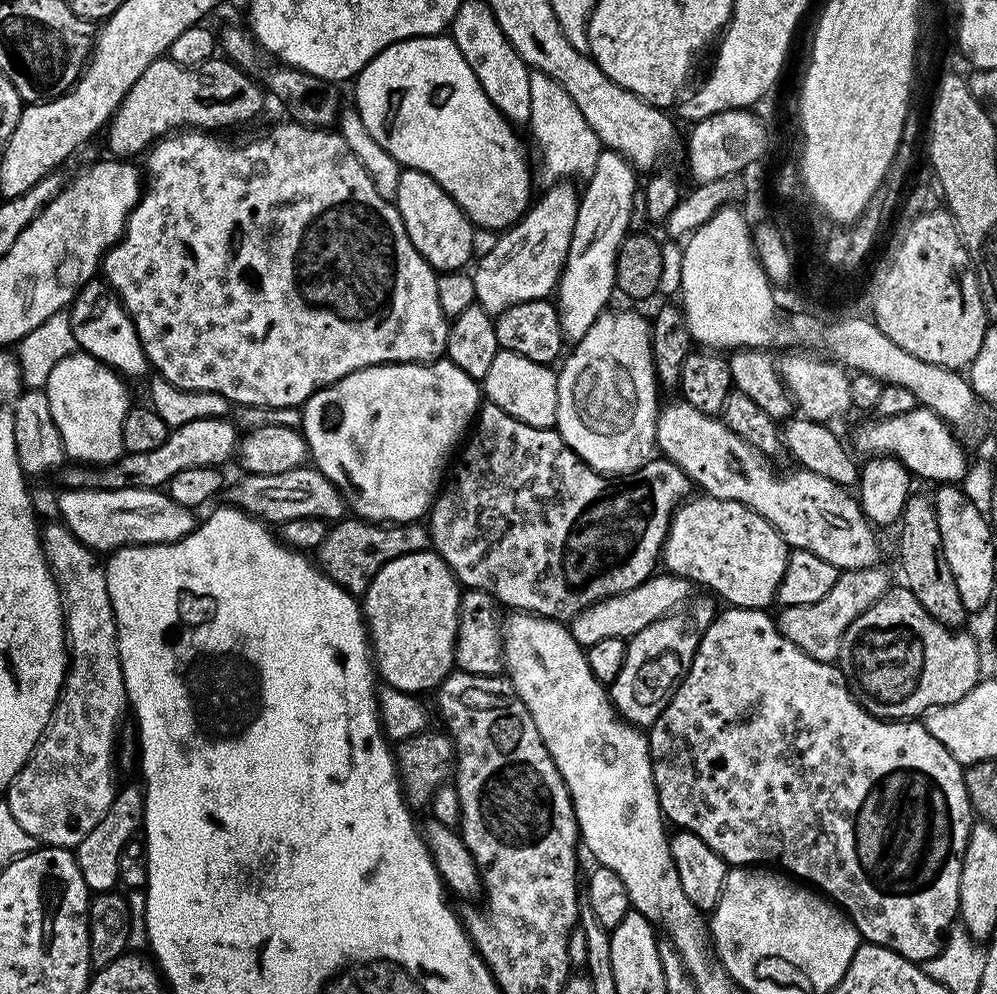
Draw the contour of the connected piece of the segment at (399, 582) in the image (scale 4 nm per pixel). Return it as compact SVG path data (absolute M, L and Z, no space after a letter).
M435 550L394 558L394 562L386 562L386 566L382 566L378 574L374 574L374 582L370 582L362 597L362 611L370 637L374 667L379 679L387 687L413 694L428 691L431 693L439 689L441 682L448 677L449 672L453 671L456 662L458 606L461 591L460 581Z

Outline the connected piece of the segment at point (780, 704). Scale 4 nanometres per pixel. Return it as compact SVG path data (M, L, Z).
M731 606L725 607L725 609L725 612L724 609L717 611L716 617L713 618L706 630L706 634L702 634L702 642L698 642L698 650L694 654L694 662L690 666L686 678L670 698L666 710L662 710L660 717L652 723L651 728L647 729L646 732L648 749L652 759L652 777L656 783L656 793L658 794L663 819L669 825L676 824L672 826L677 829L698 834L698 838L702 838L702 842L706 842L706 846L710 846L710 850L714 850L714 854L721 856L724 863L729 866L775 866L777 869L791 874L797 881L807 882L813 889L819 890L829 901L835 902L843 909L848 919L852 921L853 926L858 929L861 937L867 943L877 944L886 950L894 950L894 954L913 962L923 962L934 958L940 953L946 939L946 933L953 927L960 911L958 906L958 881L962 879L962 854L966 850L966 838L970 834L974 823L972 804L968 801L966 786L964 785L964 768L950 754L950 750L946 750L946 746L942 746L942 742L938 742L938 738L934 738L934 734L930 734L930 730L924 728L923 723L912 718L906 720L881 720L871 716L852 696L846 678L839 667L835 663L824 664L821 660L810 658L810 654L806 654L801 648L794 646L794 642L790 642L790 638L786 638L780 633L779 623L773 617L771 620L765 609L734 608Z

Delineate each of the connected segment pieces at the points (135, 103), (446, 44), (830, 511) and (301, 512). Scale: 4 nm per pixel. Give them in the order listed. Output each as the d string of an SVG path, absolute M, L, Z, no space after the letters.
M167 58L155 60L146 66L146 70L142 70L142 78L130 86L118 110L106 125L108 148L112 151L109 153L116 158L136 158L132 156L139 152L140 155L147 153L156 141L177 130L224 130L220 128L227 124L244 124L263 110L264 100L266 93L263 87L226 58L213 58L197 68L178 66L178 62Z
M451 35L415 36L409 40L391 44L389 48L379 52L377 56L360 71L360 75L355 77L354 85L355 84L356 101L354 101L354 107L356 111L359 112L362 122L366 126L366 130L370 130L374 142L378 142L378 146L386 148L388 153L404 168L413 168L422 174L426 174L430 178L434 178L434 182L454 200L459 208L464 211L469 222L477 229L496 228L495 230L507 230L528 211L530 199L528 200L528 176L524 173L524 148L520 145L519 138L512 133L514 128L513 125L509 123L507 117L503 116L502 113L491 104L490 98L486 98L486 90L482 90L482 86L478 82L474 70L470 70L470 66L462 58L462 54L458 50L458 46L452 40Z
M676 398L673 404L659 409L656 418L656 447L659 455L672 460L687 474L697 489L719 500L729 500L744 504L754 510L788 543L789 549L810 550L810 554L818 554L818 558L826 558L830 566L841 570L853 568L870 568L877 563L876 536L873 525L864 517L860 509L860 501L847 487L835 484L830 478L820 474L795 470L785 476L776 476L771 468L769 457L763 456L754 446L750 446L734 430L724 425L723 419L702 414L702 410L694 410L682 398Z
M305 466L286 470L282 474L251 474L241 475L236 485L229 487L226 496L229 496L235 507L256 517L257 520L267 522L272 526L285 524L294 518L310 518L317 516L329 522L345 519L349 511L347 501L338 486L326 478L326 474L315 466Z

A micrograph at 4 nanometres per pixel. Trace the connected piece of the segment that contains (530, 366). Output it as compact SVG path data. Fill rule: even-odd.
M501 350L482 381L482 392L491 403L502 406L506 414L535 428L550 428L555 425L558 414L556 377L557 373L547 364L530 362L530 358L522 358L522 354Z

